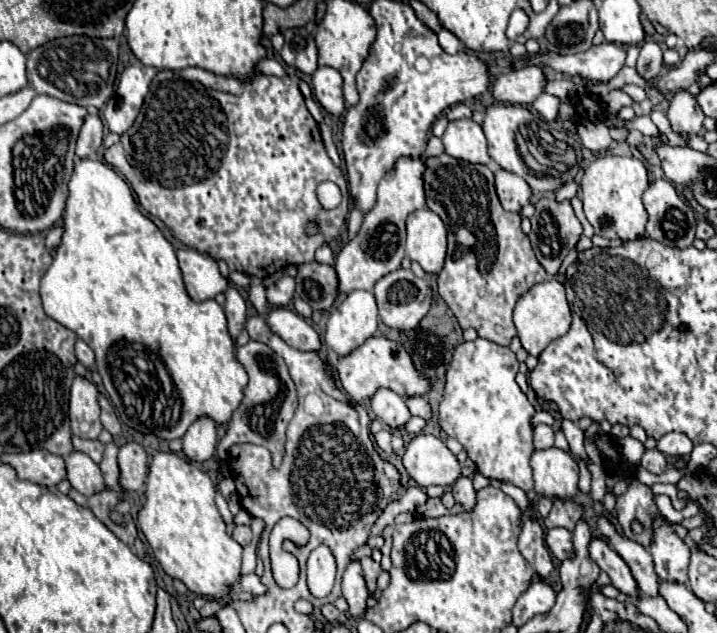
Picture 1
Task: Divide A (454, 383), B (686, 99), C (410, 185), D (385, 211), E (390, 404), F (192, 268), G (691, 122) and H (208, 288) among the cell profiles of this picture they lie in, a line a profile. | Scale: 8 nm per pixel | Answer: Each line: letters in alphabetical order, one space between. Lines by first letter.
A
B G
C D
E
F H

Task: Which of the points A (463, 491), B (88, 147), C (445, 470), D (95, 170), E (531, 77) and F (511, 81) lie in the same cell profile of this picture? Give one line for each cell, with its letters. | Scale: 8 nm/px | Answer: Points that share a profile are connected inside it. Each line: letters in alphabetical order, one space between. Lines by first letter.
A
B
C
D
E F

